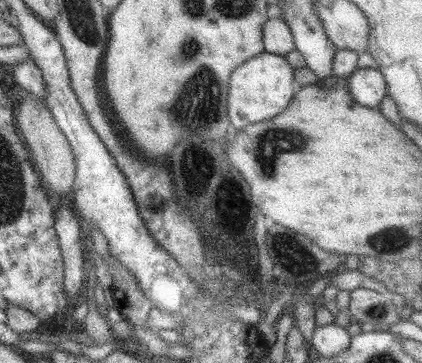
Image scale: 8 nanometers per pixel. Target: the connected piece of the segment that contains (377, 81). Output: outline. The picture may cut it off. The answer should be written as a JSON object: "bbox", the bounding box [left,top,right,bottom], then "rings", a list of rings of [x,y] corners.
{"bbox":[349,68,386,108],"rings":[[[358,68],[349,76],[349,91],[358,104],[370,108],[379,108],[386,96],[385,76],[376,68]]]}

